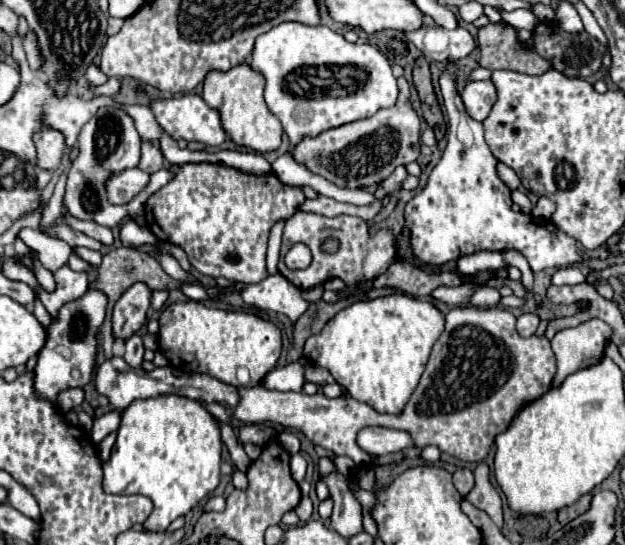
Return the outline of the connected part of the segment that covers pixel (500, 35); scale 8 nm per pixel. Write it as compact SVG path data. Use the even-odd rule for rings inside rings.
M488 24L480 28L478 48L478 64L488 70L506 68L522 74L544 74L550 70L550 64L544 58L518 42L516 30L508 24Z

